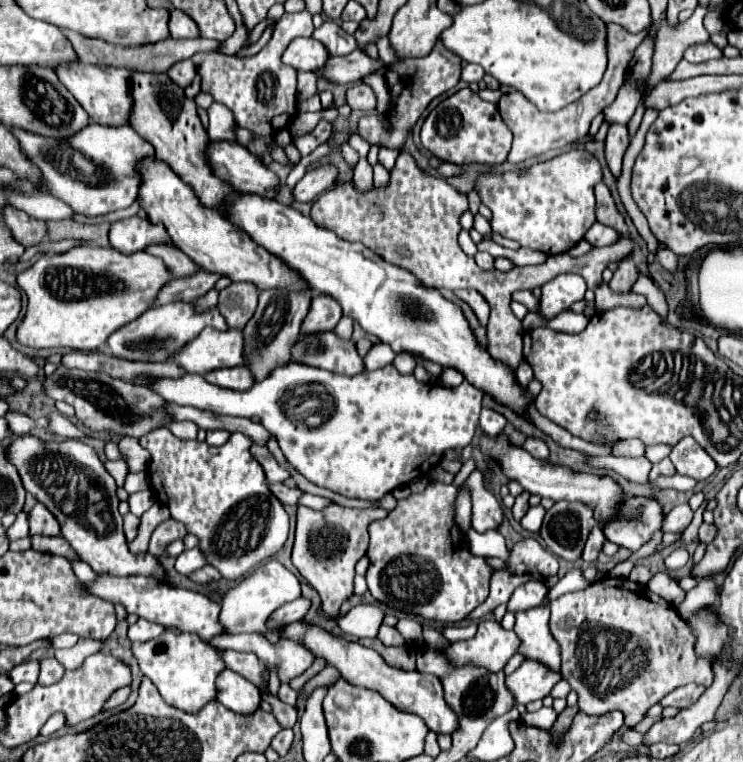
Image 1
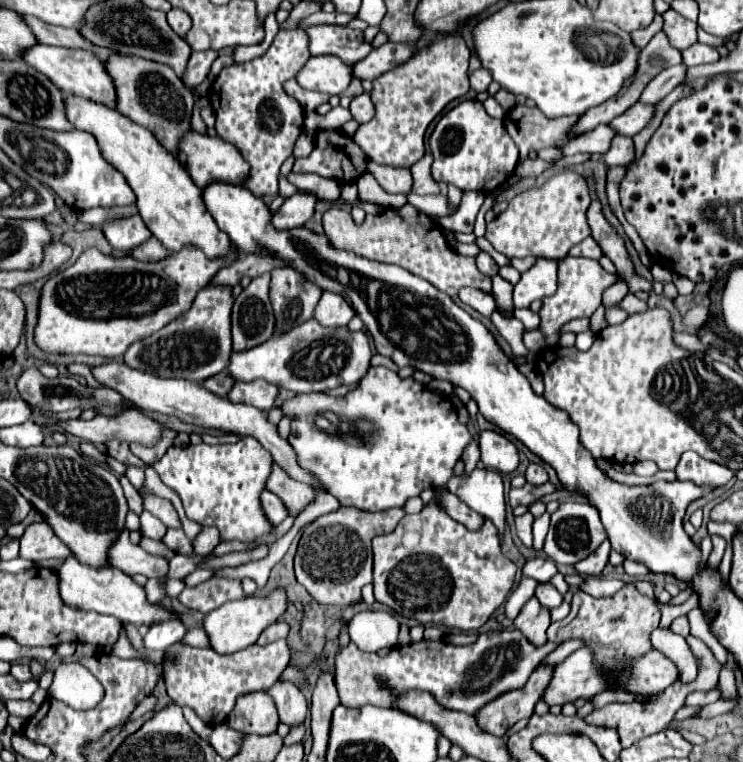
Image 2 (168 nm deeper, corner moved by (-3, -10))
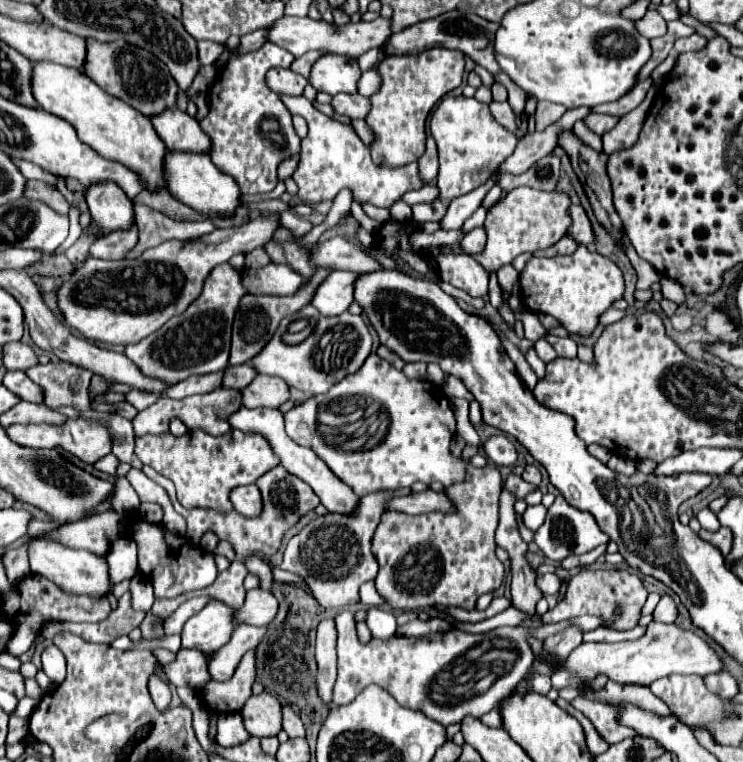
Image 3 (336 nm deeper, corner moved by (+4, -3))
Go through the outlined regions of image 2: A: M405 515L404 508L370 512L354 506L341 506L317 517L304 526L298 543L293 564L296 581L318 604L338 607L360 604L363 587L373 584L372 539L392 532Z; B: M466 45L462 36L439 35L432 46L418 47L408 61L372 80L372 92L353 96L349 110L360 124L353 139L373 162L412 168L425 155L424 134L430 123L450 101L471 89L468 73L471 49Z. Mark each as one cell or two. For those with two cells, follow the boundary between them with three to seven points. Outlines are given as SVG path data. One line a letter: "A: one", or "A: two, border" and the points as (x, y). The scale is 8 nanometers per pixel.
A: one
B: two, border (369, 93), (374, 113), (366, 122), (360, 124)

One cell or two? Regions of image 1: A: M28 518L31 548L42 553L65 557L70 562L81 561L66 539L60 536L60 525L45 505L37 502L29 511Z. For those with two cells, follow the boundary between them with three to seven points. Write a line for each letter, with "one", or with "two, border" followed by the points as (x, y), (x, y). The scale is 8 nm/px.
A: two, border (30, 536), (32, 534), (59, 536)

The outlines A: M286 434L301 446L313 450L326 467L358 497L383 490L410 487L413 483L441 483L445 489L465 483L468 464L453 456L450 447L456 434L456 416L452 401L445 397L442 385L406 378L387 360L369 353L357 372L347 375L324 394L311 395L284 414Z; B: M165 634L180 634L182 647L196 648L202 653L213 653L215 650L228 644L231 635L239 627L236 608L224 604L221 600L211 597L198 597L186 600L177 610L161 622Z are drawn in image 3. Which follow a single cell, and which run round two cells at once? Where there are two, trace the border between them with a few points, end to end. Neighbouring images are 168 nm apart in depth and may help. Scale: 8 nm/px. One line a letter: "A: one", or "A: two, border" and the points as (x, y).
A: one
B: two, border (211, 599), (182, 626), (180, 633)

